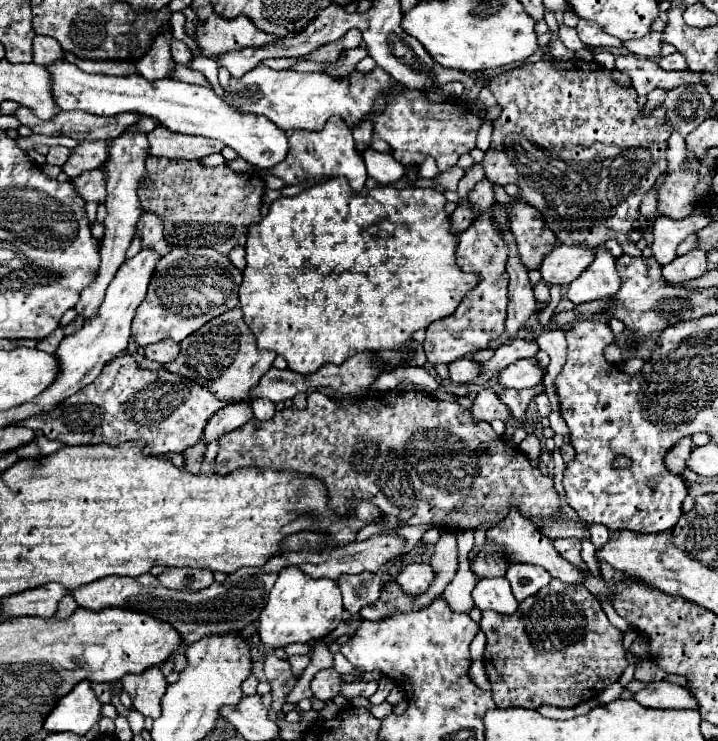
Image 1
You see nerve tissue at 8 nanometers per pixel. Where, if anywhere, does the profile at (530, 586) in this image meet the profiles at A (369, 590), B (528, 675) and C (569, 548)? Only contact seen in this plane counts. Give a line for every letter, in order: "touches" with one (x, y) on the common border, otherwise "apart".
A: apart
B: touches (536, 592)
C: apart

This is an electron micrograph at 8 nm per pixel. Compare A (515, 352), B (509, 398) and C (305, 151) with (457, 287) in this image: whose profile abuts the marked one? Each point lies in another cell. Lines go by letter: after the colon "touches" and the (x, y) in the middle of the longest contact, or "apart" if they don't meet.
A: apart
B: apart
C: touches (348, 182)

